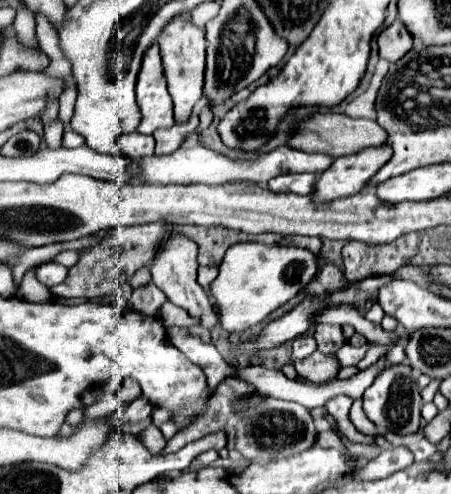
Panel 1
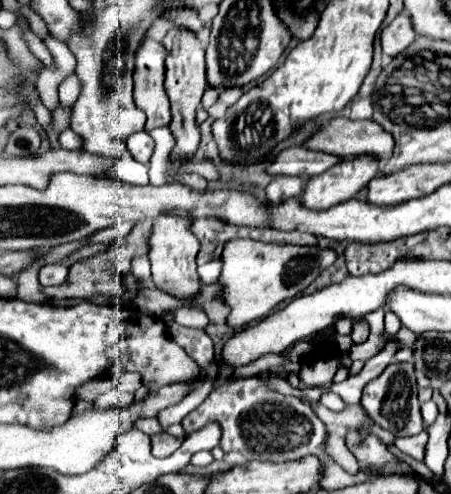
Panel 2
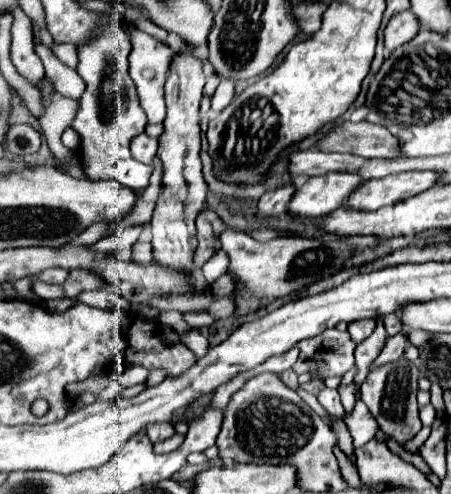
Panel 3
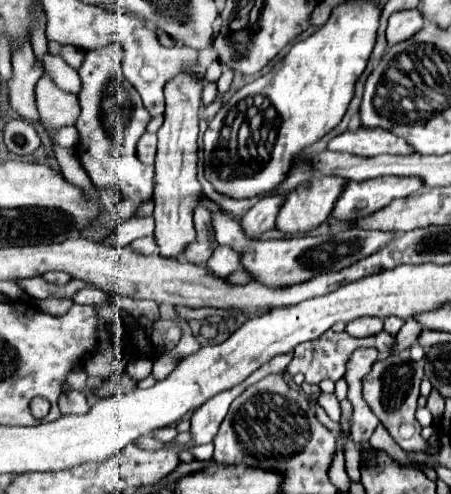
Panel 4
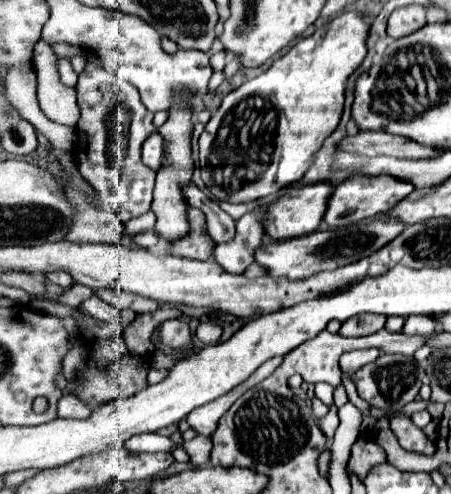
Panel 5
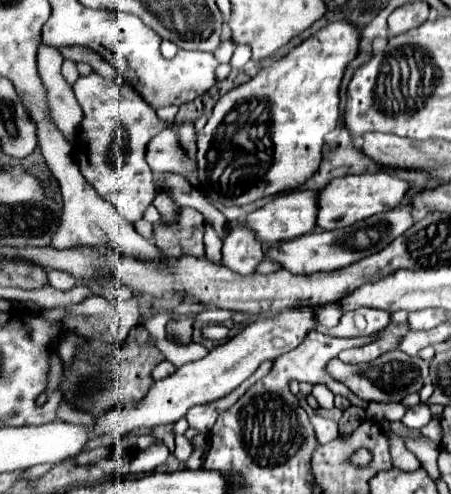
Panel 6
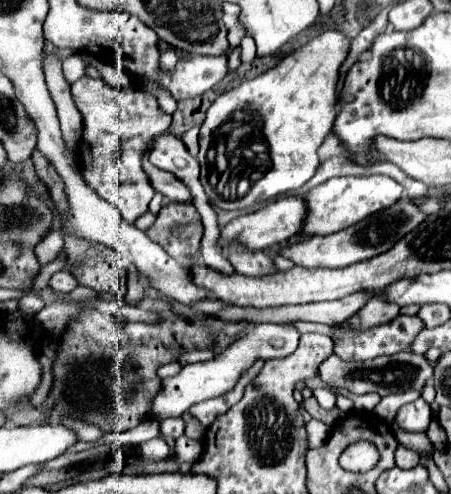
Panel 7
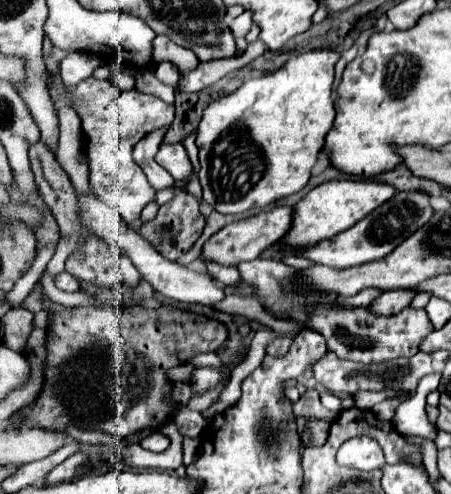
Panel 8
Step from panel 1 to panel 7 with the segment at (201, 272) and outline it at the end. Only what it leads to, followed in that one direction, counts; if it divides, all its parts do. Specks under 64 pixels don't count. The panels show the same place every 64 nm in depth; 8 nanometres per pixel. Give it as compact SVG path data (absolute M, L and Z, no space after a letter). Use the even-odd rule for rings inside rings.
M240 244L228 248L228 260L232 268L244 276L264 276L274 272L272 260L264 252L248 252L248 248L240 248Z

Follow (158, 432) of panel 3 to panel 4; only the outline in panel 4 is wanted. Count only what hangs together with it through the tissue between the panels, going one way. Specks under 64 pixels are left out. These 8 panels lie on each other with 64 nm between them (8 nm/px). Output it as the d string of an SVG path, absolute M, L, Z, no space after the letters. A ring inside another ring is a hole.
M166 426L166 428L156 428L154 430L154 438L160 442L172 442L176 438L178 430L174 426Z

